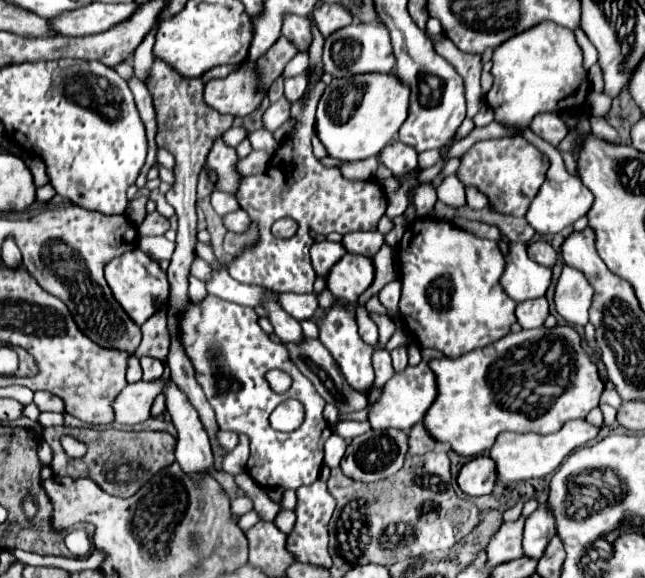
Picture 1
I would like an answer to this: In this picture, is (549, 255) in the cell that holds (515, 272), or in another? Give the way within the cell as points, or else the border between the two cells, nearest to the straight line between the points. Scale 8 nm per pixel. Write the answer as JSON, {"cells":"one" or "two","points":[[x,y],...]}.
{"cells":"two","points":[[527,245],[528,256],[532,260],[534,260],[534,262],[537,262],[538,264],[541,264],[542,266],[551,269]]}

